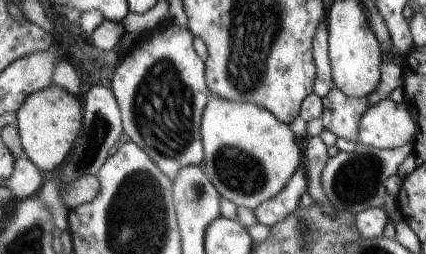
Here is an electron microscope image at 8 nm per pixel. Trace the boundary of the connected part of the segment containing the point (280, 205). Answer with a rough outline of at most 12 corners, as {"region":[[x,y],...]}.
{"region":[[306,170],[295,171],[283,191],[254,208],[268,227],[299,207],[308,186]]}

